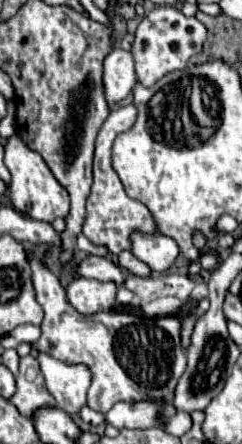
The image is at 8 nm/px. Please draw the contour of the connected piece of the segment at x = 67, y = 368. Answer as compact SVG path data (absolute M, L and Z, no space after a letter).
M39 353L41 371L57 407L65 413L79 413L91 385L91 373L85 365L67 365L45 353Z

